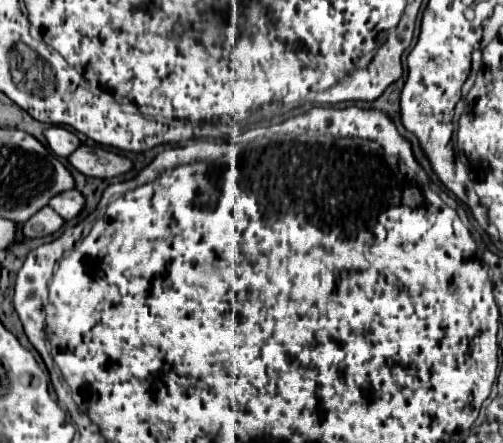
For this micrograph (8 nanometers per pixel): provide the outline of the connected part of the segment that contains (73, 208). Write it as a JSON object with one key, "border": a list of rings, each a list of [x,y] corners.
{"border":[[[68,190],[68,192],[60,192],[56,194],[48,206],[60,214],[64,220],[72,220],[82,208],[84,208],[84,196],[78,190]]]}

